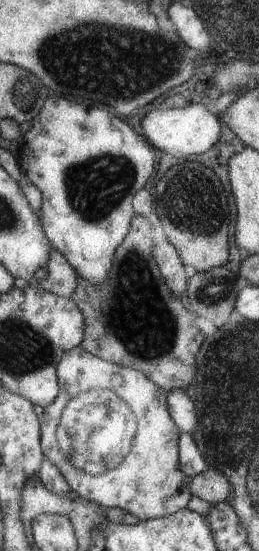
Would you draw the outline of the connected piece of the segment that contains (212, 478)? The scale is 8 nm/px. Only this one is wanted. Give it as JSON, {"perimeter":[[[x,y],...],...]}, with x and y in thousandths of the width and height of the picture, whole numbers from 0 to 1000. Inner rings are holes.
{"perimeter":[[[803,849],[737,868],[737,900],[815,915],[869,911],[892,895],[892,877],[876,864],[838,851]]]}

